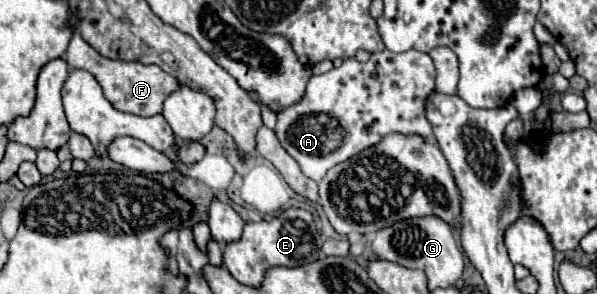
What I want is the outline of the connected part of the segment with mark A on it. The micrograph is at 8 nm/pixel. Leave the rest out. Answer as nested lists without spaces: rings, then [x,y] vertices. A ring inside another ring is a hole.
[[[383,49],[373,53],[367,63],[347,59],[337,69],[323,75],[313,75],[309,79],[305,97],[277,113],[275,133],[283,149],[299,163],[303,175],[313,181],[321,181],[331,167],[355,157],[359,151],[369,149],[371,145],[377,145],[383,137],[387,137],[387,133],[419,133],[419,137],[427,137],[427,141],[433,139],[433,127],[425,119],[425,103],[431,93],[435,93],[435,67],[427,53],[391,53],[389,49]]]

